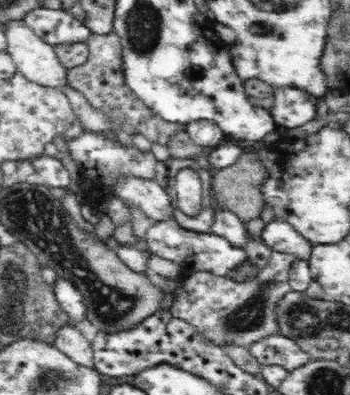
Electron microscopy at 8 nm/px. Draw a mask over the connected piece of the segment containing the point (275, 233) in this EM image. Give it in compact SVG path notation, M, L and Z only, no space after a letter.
M274 218L264 227L262 240L273 251L295 254L297 259L307 259L314 244L304 238L293 226L282 219Z

